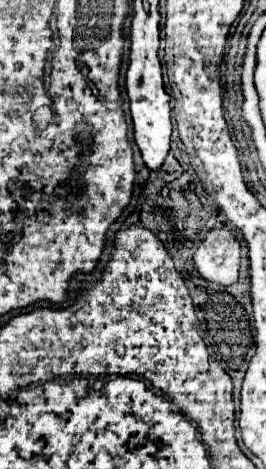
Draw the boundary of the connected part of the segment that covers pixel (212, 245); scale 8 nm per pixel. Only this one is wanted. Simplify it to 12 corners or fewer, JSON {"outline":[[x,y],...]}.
{"outline":[[214,228],[194,254],[205,281],[223,287],[239,275],[239,241]]}

